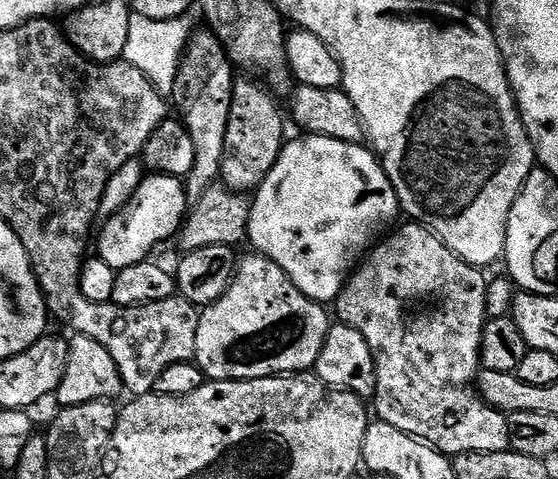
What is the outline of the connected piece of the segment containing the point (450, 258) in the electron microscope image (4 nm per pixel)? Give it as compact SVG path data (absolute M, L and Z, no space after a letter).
M407 221L388 239L382 239L366 252L365 258L348 275L339 295L333 300L333 311L335 307L339 314L338 322L357 329L373 353L373 406L379 414L376 416L448 457L466 451L508 450L511 438L507 415L499 408L491 407L472 386L481 370L479 346L483 324L489 318L484 272L460 259L439 240L435 232L414 221Z

